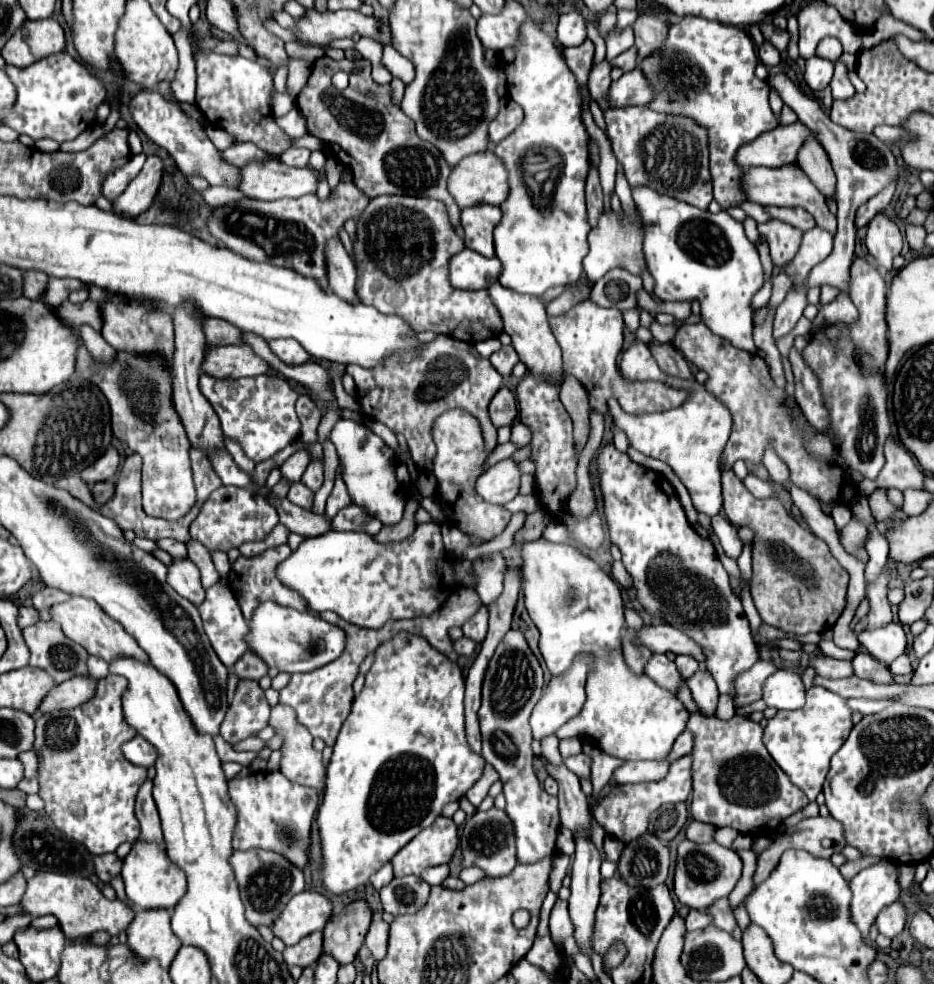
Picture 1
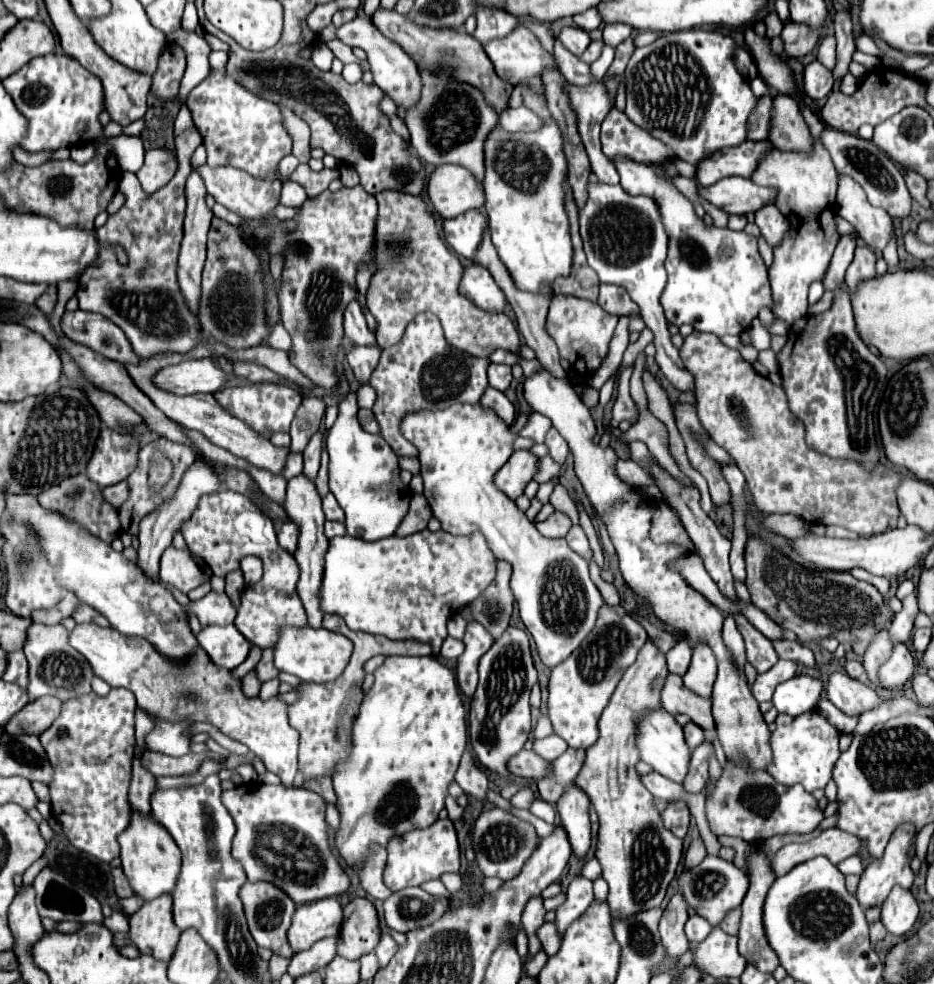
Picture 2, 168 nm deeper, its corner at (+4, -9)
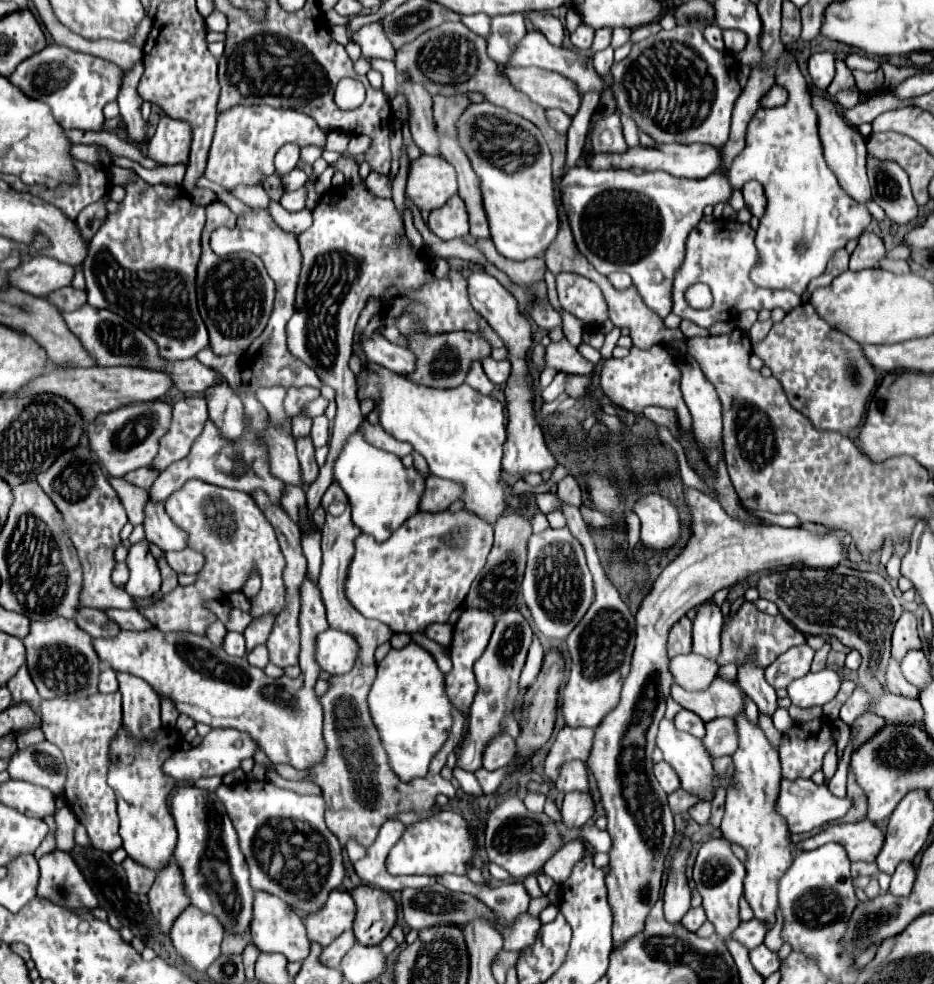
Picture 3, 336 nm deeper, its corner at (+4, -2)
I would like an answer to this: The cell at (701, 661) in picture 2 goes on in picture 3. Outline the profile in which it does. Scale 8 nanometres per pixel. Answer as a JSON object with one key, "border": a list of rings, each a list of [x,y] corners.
{"border":[[[703,604],[693,620],[693,654],[717,662],[721,654],[723,614],[715,604]]]}

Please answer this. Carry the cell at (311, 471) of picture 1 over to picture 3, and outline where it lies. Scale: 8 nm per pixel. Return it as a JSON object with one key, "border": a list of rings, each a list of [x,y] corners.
{"border":[[[325,416],[313,418],[313,428],[311,428],[311,440],[315,448],[321,448],[329,442],[329,420]]]}

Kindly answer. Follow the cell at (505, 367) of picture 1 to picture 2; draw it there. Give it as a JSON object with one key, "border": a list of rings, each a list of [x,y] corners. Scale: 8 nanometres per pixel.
{"border":[[[491,363],[489,369],[487,369],[487,379],[489,379],[491,387],[495,387],[499,391],[505,391],[509,387],[509,383],[511,383],[511,367]]]}

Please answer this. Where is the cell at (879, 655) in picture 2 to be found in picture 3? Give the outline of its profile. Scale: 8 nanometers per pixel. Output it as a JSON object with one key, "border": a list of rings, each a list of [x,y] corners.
{"border":[[[889,658],[889,664],[887,664],[887,688],[895,694],[917,696],[917,688],[903,678],[899,670],[899,662],[895,662],[895,658]]]}

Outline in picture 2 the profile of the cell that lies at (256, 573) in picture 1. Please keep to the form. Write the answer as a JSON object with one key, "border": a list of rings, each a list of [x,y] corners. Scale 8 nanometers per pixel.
{"border":[[[229,489],[203,495],[193,515],[187,519],[187,523],[183,523],[181,533],[185,537],[189,551],[199,555],[217,577],[225,577],[227,573],[239,569],[239,561],[247,555],[257,555],[263,561],[263,579],[255,583],[251,591],[247,591],[247,587],[244,589],[241,607],[235,619],[235,627],[247,641],[265,649],[271,647],[275,639],[279,639],[281,627],[307,625],[303,603],[295,591],[295,583],[299,579],[299,567],[293,555],[287,553],[283,547],[279,547],[273,521],[267,515],[263,515],[263,511],[259,511],[259,507],[255,507],[249,497]]]}

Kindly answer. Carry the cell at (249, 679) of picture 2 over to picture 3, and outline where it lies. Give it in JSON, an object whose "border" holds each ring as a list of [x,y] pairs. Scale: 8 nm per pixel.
{"border":[[[257,646],[249,656],[247,656],[249,664],[251,666],[257,666],[257,668],[265,668],[267,666],[267,648],[265,646]]]}

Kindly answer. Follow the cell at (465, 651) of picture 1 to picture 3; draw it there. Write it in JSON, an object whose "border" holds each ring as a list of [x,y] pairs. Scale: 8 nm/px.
{"border":[[[443,622],[443,624],[431,624],[431,628],[427,628],[427,636],[435,642],[439,642],[441,646],[449,646],[453,640],[453,626]]]}

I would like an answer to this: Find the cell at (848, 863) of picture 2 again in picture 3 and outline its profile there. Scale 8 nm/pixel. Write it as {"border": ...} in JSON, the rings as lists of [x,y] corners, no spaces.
{"border":[[[851,862],[851,876],[875,876],[877,868],[873,862]]]}

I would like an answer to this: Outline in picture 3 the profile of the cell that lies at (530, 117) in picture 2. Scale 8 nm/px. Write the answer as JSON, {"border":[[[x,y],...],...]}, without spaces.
{"border":[[[545,110],[545,116],[547,116],[547,122],[551,128],[555,128],[557,132],[563,132],[567,134],[567,128],[571,124],[571,118],[565,114],[565,112],[559,112],[559,110]]]}

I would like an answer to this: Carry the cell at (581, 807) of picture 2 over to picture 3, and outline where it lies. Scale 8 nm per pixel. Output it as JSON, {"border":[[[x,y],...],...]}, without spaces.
{"border":[[[573,760],[571,764],[565,764],[561,768],[559,780],[555,782],[555,788],[563,794],[567,792],[587,792],[589,790],[589,772],[583,762]]]}

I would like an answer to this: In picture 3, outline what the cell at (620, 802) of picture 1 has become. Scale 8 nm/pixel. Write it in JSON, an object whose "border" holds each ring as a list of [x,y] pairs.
{"border":[[[715,718],[715,720],[707,722],[705,728],[707,728],[707,734],[703,738],[703,746],[711,758],[731,756],[731,752],[735,752],[735,724],[731,724],[731,718]]]}

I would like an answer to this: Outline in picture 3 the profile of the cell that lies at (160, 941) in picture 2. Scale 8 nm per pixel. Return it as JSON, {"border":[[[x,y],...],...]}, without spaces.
{"border":[[[171,862],[169,868],[163,868],[163,872],[157,872],[147,898],[151,914],[159,922],[159,932],[167,936],[173,922],[189,906],[187,896],[183,896],[183,878],[179,876],[179,868],[175,868],[175,862]]]}

